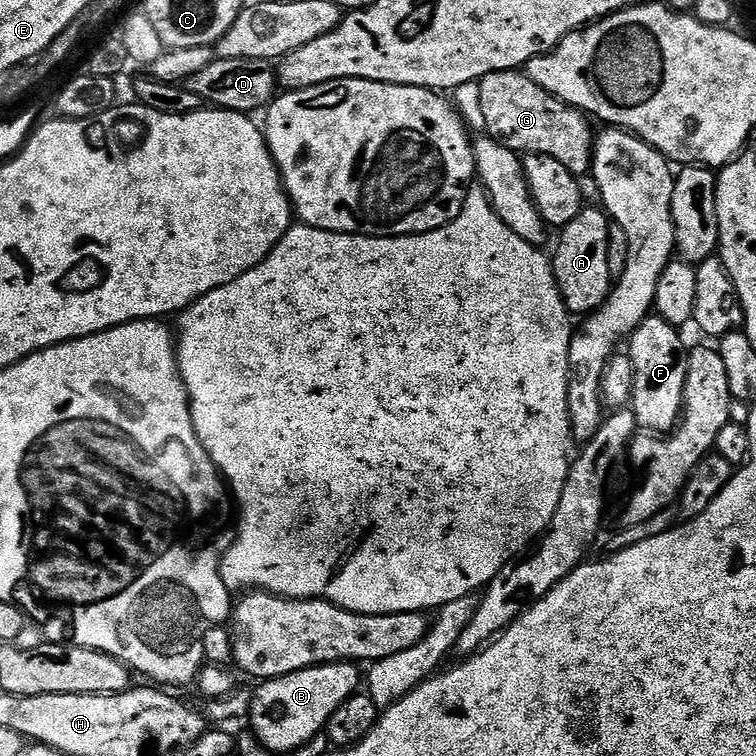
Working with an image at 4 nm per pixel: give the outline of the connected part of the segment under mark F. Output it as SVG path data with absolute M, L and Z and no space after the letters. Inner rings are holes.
M649 314L632 332L627 341L626 354L632 363L632 394L630 407L636 415L636 427L648 434L668 434L675 429L682 419L684 410L684 387L688 373L689 349L684 348L681 329L675 328L662 317Z

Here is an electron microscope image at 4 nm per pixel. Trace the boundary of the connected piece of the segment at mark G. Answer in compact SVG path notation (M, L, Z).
M520 70L486 74L478 81L479 88L483 131L492 139L518 154L546 154L558 158L577 178L591 169L594 131L588 125L589 117L579 108L571 108L557 96L551 96Z

